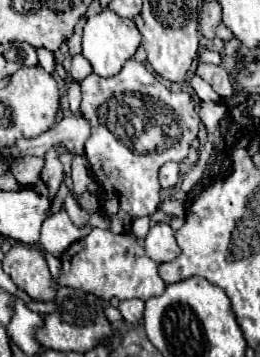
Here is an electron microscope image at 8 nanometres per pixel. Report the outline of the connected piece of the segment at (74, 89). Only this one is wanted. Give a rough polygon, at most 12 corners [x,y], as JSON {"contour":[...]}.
{"contour":[[69,81],[67,97],[73,115],[79,113],[81,89],[77,81]]}

